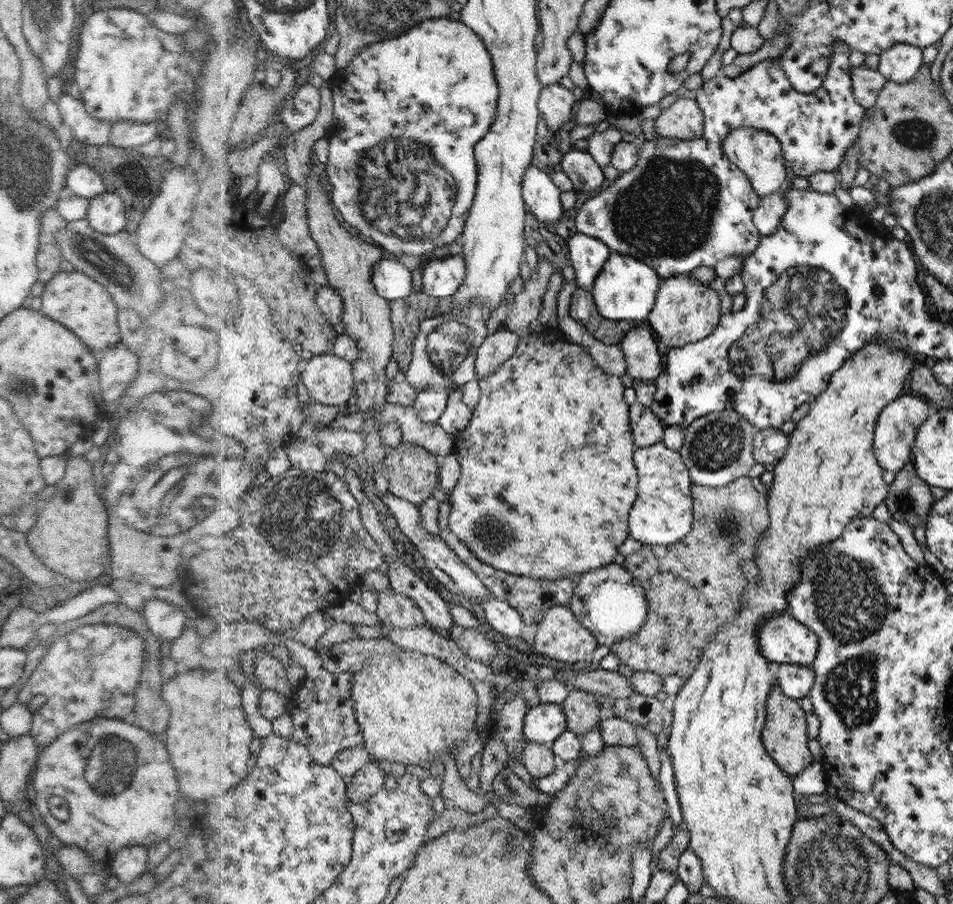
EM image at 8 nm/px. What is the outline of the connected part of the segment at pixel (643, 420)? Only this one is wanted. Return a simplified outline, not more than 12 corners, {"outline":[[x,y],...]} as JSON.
{"outline":[[634,403],[631,430],[636,445],[662,443],[666,426],[650,407]]}

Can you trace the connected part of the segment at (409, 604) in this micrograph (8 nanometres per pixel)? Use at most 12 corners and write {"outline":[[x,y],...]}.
{"outline":[[380,593],[382,624],[400,629],[428,625],[410,596]]}

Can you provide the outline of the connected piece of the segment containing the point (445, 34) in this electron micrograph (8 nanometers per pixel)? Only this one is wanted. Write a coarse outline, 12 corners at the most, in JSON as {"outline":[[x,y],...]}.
{"outline":[[463,20],[332,83],[340,215],[398,257],[461,241],[492,126]]}

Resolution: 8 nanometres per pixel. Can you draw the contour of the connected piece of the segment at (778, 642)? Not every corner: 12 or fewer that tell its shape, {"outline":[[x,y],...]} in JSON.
{"outline":[[782,612],[760,624],[768,661],[813,666],[819,638]]}

